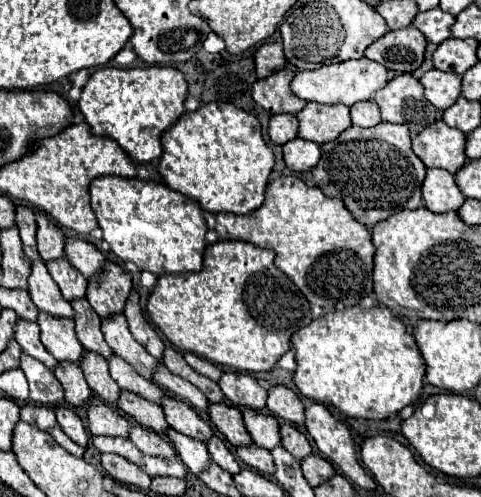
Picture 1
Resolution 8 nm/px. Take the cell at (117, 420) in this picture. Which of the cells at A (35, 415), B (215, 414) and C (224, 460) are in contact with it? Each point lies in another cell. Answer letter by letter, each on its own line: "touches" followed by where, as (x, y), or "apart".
A: apart
B: apart
C: apart

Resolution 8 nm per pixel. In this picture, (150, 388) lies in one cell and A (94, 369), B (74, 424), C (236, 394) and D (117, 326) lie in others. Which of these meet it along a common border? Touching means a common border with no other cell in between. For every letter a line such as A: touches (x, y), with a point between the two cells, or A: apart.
A: touches (110, 375)
B: apart
C: apart
D: touches (131, 365)

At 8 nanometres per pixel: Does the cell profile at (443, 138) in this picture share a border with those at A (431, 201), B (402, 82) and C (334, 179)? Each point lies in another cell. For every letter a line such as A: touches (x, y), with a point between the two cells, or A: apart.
A: touches (442, 169)
B: touches (426, 127)
C: touches (417, 155)

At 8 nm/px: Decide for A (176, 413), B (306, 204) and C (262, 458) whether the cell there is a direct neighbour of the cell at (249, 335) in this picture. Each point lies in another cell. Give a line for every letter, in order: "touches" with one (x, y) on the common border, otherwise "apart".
A: apart
B: touches (273, 262)
C: apart

